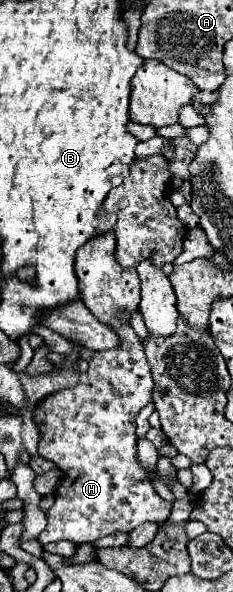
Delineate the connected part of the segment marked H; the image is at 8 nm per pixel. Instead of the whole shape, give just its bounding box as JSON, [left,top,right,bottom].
[35,315,173,545]

